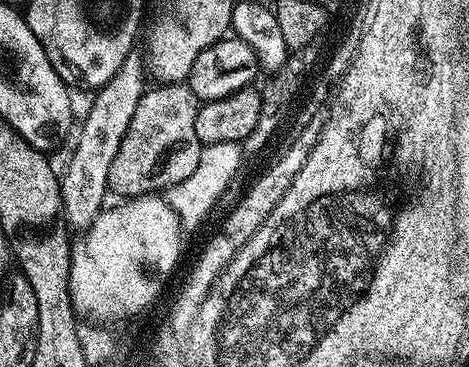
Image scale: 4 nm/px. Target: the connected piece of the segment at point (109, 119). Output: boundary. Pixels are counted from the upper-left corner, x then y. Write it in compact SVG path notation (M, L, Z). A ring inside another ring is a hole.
M130 58L124 60L116 74L94 93L95 98L83 124L81 126L80 123L78 127L79 136L73 154L60 177L62 215L70 229L86 231L103 210L103 202L109 192L111 163L118 154L119 143L123 140L131 117L139 106L139 98L147 90L145 76L147 80L146 63L143 60L141 62L136 58Z

